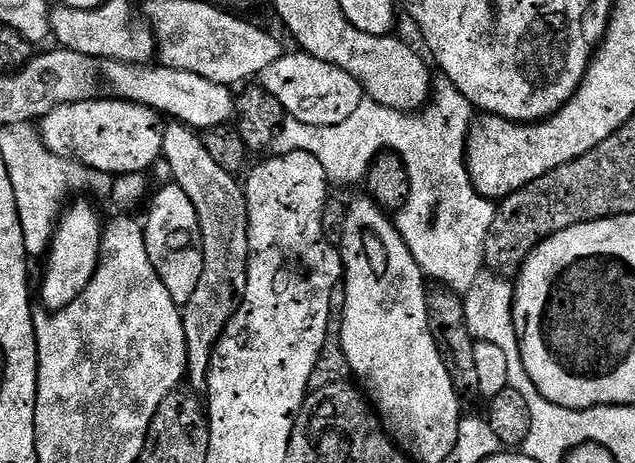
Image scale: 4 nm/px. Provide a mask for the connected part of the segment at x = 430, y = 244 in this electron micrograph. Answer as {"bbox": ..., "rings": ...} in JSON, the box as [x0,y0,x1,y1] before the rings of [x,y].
{"bbox":[270,78,497,294],"rings":[[[440,78],[435,81],[430,93],[430,103],[419,114],[395,112],[383,108],[381,104],[375,104],[373,100],[365,99],[364,103],[358,106],[358,110],[354,110],[354,114],[350,114],[346,122],[338,122],[338,126],[315,128],[288,118],[280,125],[278,134],[272,139],[270,152],[274,156],[305,152],[318,158],[322,170],[333,185],[356,184],[359,180],[361,183],[367,177],[368,165],[372,163],[374,154],[387,150],[399,157],[407,172],[408,196],[407,202],[395,217],[395,226],[421,273],[427,279],[438,280],[442,283],[439,285],[445,289],[463,294],[468,292],[473,282],[482,274],[486,234],[490,232],[497,209],[493,201],[476,192],[469,178],[466,153],[468,129],[471,128],[473,119],[472,103],[449,80]]]}

